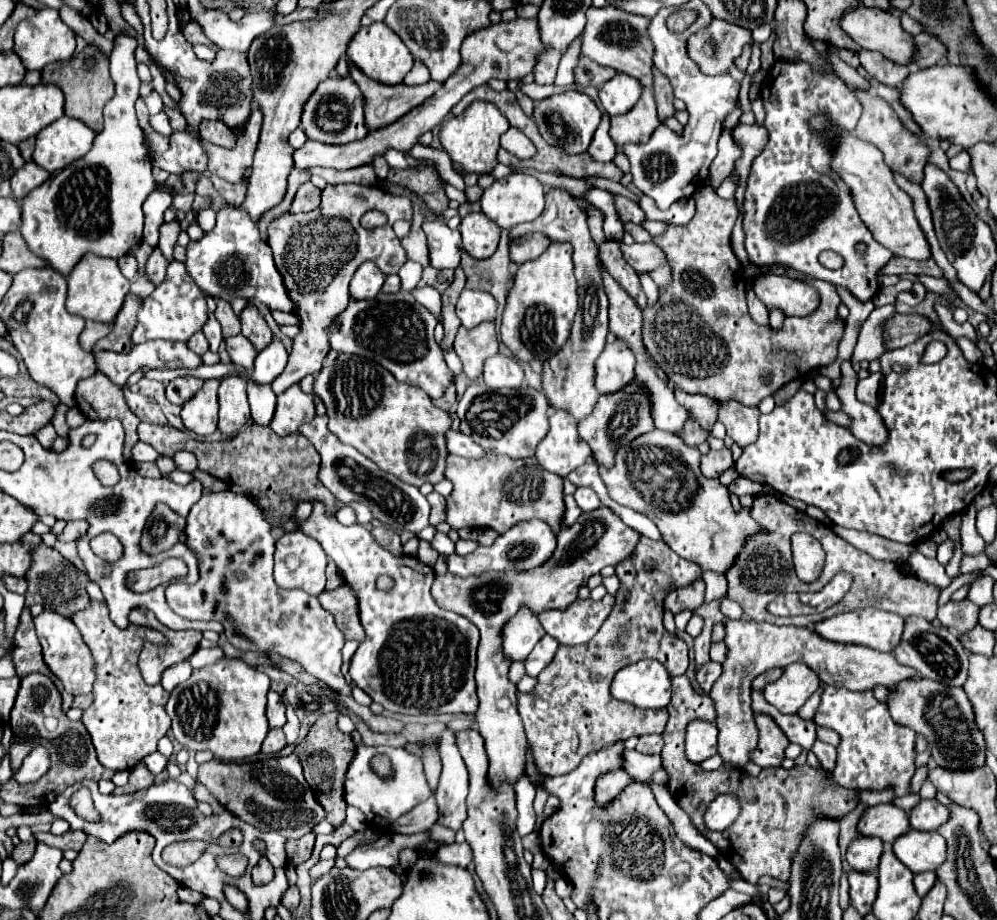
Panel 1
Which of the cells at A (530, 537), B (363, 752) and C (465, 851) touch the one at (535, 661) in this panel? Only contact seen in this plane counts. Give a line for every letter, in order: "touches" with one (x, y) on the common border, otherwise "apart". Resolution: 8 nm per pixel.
A: apart
B: apart
C: apart

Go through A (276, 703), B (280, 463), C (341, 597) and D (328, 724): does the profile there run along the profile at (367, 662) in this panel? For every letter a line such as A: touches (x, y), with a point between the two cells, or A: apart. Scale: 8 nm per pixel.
A: apart
B: touches (324, 505)
C: touches (357, 610)
D: apart

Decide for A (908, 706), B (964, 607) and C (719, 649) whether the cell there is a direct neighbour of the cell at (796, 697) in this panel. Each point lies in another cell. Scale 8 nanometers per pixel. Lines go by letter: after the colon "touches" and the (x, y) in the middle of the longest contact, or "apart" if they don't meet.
A: apart
B: apart
C: apart

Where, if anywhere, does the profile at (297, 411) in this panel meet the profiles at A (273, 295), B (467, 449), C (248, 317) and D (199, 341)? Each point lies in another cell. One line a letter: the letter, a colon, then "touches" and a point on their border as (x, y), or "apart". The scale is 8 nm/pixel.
A: apart
B: apart
C: apart
D: apart

